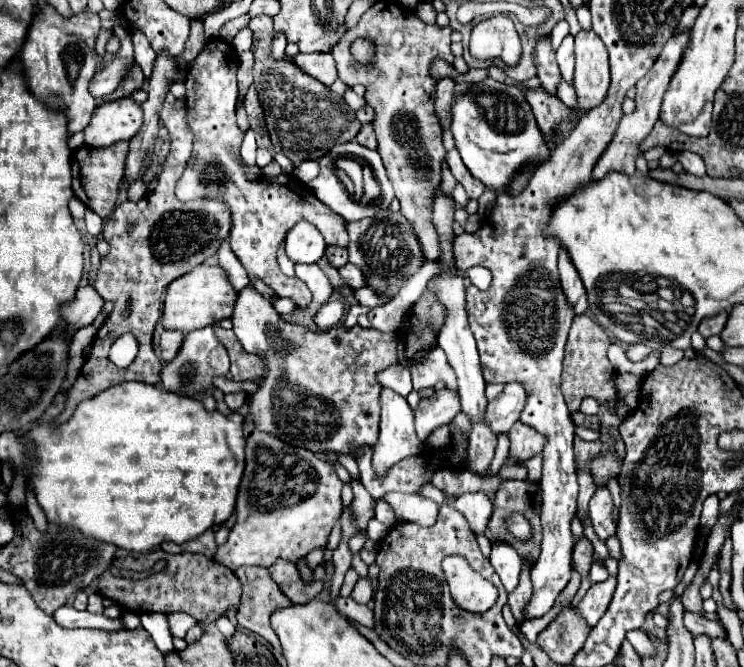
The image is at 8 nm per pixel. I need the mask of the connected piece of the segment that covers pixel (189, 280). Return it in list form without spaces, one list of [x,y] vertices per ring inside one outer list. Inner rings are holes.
[[[198,265],[190,273],[178,277],[168,285],[164,311],[162,311],[162,325],[164,329],[178,329],[178,331],[194,331],[204,329],[212,323],[218,323],[232,315],[234,301],[238,291],[228,283],[224,271],[220,267]]]

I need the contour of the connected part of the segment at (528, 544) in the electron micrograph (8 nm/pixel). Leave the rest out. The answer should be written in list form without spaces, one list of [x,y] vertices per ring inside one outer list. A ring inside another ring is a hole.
[[[504,481],[500,485],[500,489],[496,491],[496,497],[494,497],[494,513],[492,513],[492,519],[488,523],[488,529],[486,529],[486,537],[490,541],[506,541],[510,545],[516,547],[516,551],[522,555],[522,557],[530,557],[530,561],[534,563],[538,553],[540,553],[540,539],[542,539],[542,531],[540,531],[540,485],[534,485],[534,483],[526,483],[526,481]],[[514,513],[522,513],[530,527],[532,527],[532,539],[528,541],[520,541],[516,539],[508,527],[506,527],[506,519]]]

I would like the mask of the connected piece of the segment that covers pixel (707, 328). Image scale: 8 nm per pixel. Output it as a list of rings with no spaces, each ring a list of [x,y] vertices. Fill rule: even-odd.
[[[722,311],[722,313],[716,313],[716,317],[708,317],[708,319],[704,319],[704,321],[700,323],[700,327],[698,327],[700,335],[702,335],[704,339],[710,337],[710,335],[718,335],[718,333],[722,331],[724,323],[726,323],[726,317],[728,317],[728,313]]]

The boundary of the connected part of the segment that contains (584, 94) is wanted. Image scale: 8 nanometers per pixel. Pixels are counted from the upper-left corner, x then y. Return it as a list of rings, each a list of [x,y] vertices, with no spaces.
[[[592,29],[580,31],[576,35],[576,71],[574,71],[574,89],[578,103],[576,107],[570,109],[572,117],[568,119],[568,125],[560,125],[560,141],[572,129],[576,129],[576,121],[580,121],[580,117],[588,113],[588,109],[594,109],[596,105],[600,105],[600,101],[604,101],[608,93],[608,85],[610,85],[610,67],[608,67],[608,51],[604,49],[604,43],[600,41],[600,37],[596,37],[596,33],[592,33]]]

